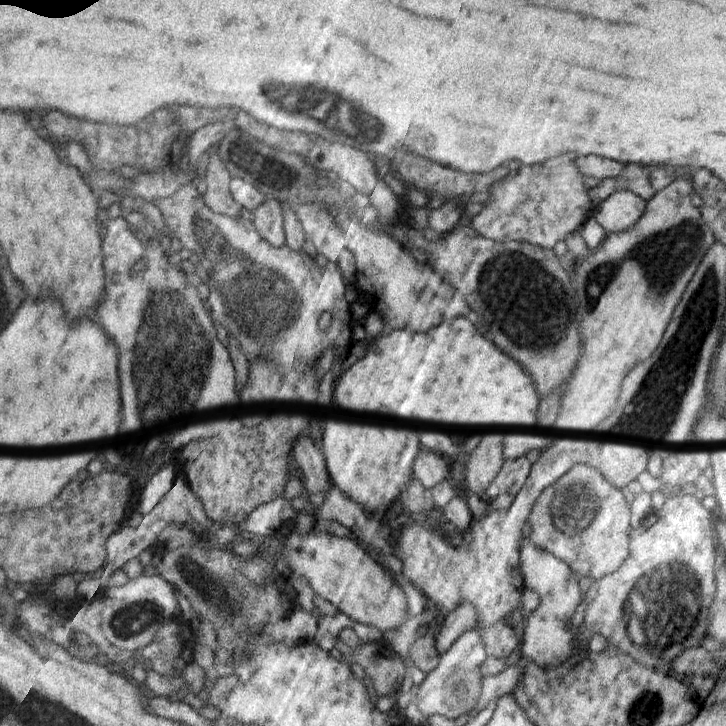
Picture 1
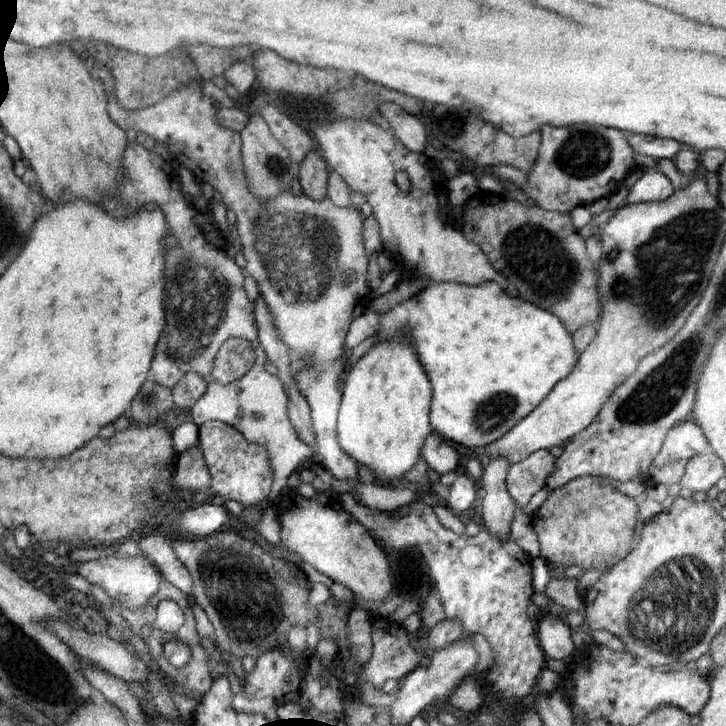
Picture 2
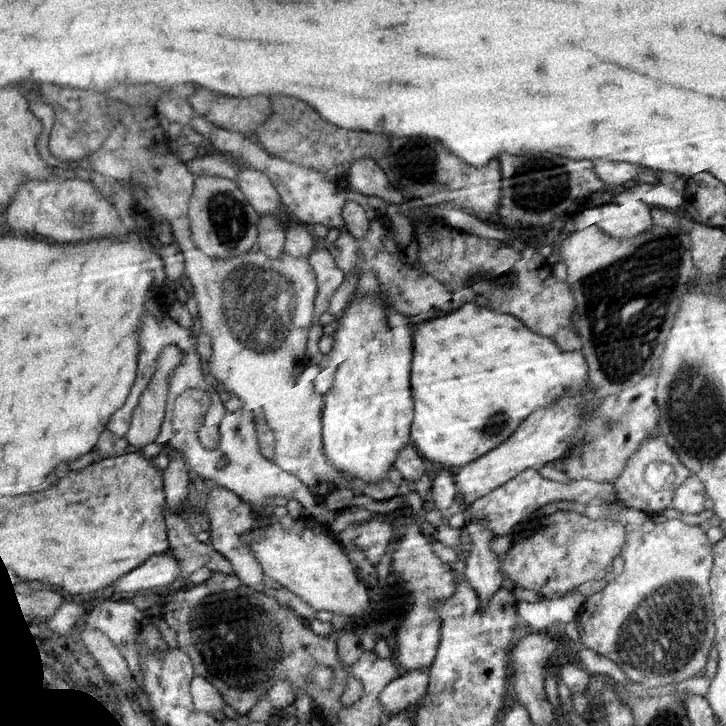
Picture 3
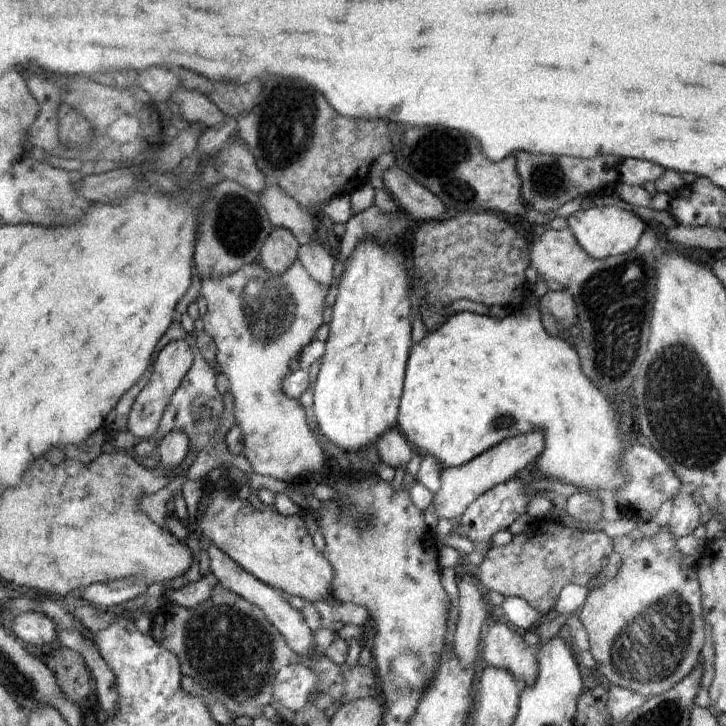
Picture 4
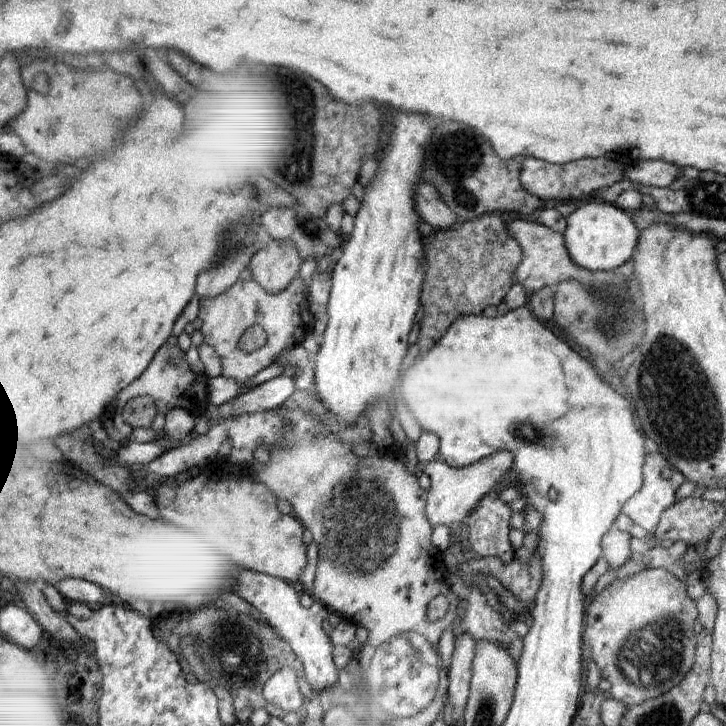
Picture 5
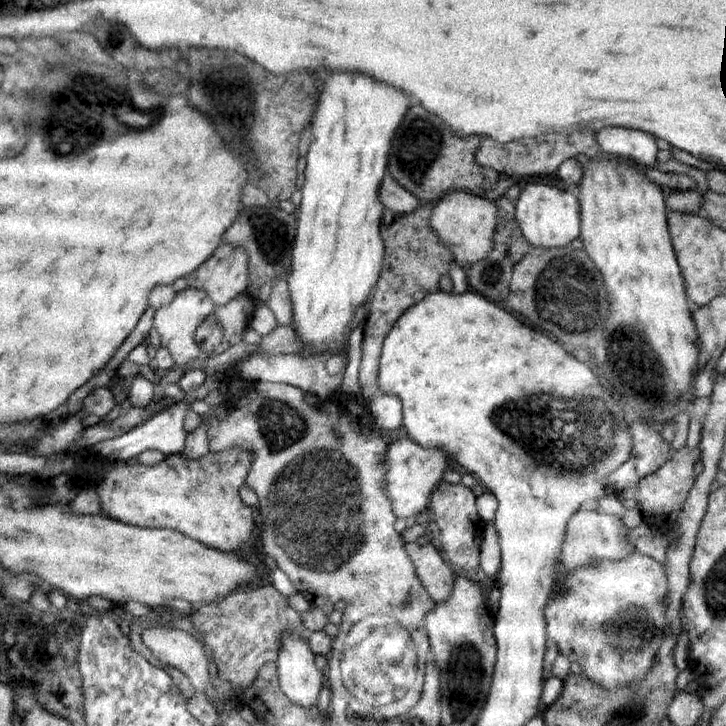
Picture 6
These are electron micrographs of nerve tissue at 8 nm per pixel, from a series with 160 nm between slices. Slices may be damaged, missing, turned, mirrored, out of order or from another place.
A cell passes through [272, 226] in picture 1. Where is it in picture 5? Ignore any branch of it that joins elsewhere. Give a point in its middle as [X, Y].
[277, 264]

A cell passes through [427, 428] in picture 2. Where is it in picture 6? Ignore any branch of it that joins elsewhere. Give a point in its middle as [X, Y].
[341, 256]

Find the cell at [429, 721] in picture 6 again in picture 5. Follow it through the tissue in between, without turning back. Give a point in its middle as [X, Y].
[459, 679]

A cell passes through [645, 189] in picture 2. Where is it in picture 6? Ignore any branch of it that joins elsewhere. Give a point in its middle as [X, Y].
[549, 219]

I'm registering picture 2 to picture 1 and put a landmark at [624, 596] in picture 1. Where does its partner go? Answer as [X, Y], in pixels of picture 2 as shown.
[636, 587]

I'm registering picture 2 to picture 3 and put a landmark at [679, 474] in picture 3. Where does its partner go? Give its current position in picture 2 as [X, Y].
[693, 458]

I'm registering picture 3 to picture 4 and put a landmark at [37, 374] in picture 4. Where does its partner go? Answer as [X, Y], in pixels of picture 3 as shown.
[28, 378]

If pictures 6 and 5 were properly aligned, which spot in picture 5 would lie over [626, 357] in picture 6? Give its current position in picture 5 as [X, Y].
[666, 386]

